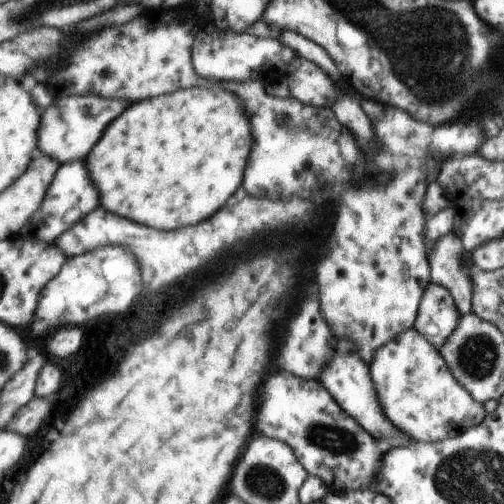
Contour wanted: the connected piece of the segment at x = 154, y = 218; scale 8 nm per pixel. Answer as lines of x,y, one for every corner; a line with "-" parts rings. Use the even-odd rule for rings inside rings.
220,86
185,88
154,100
136,102
134,108
130,108
130,112
126,112
110,132
106,132
106,140
102,140
85,161
88,166
94,164
93,183
98,182
100,206
106,212
156,230
178,230
210,218
240,188
252,148
252,136
248,114
236,94

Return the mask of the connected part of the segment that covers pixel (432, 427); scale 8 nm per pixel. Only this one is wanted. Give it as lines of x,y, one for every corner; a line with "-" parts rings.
414,327
399,334
376,352
370,362
369,372
384,414
396,428
406,432
414,441
438,442
442,439
456,438
486,418
484,405
475,401
474,397
462,388
454,375
449,372
439,349
430,344

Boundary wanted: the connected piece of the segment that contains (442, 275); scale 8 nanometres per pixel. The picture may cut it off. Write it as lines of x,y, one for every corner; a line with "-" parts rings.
451,231
440,236
438,242
429,247
427,254
431,282
446,288
461,310
468,310
472,300
470,274
460,257
466,252
460,238

